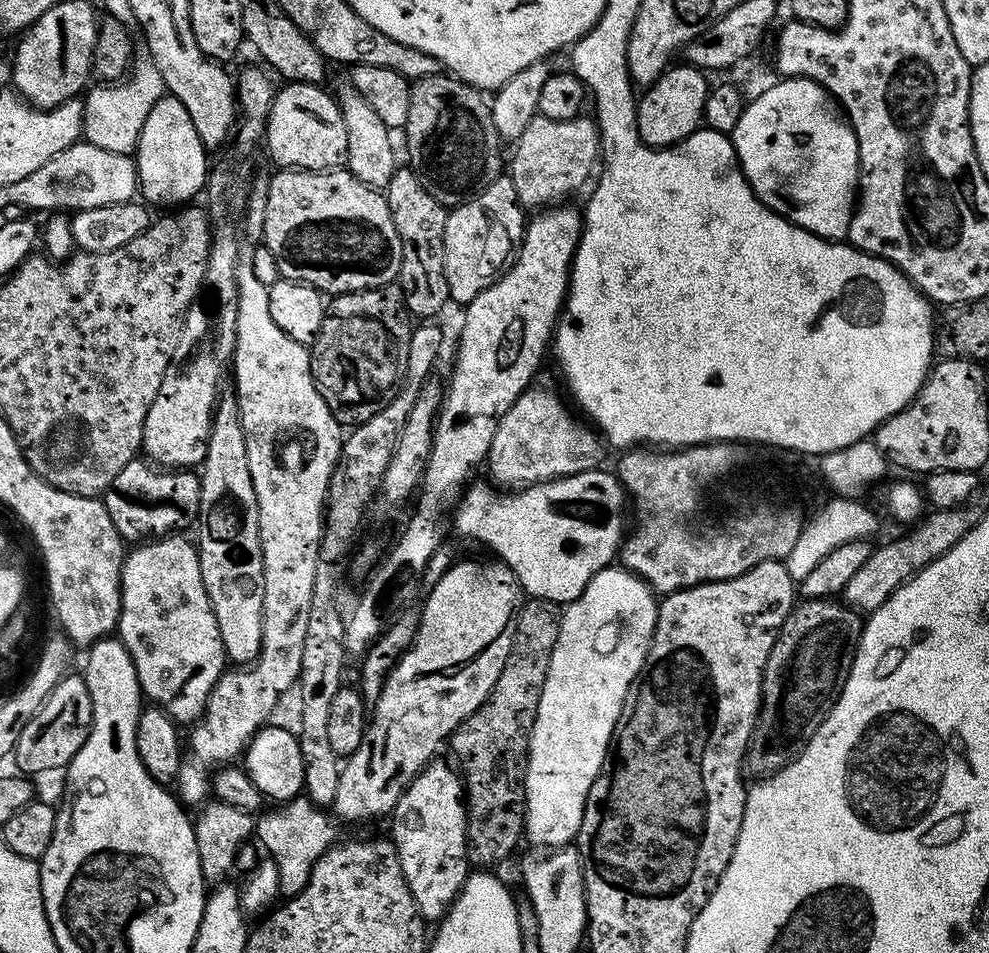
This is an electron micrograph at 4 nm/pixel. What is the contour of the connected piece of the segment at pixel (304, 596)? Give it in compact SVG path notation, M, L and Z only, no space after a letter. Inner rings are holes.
M250 266L231 269L230 274L235 278L236 285L238 286L238 317L235 322L236 354L234 357L236 393L234 393L234 399L240 411L240 421L242 422L242 430L246 438L246 458L250 462L250 478L254 482L254 490L256 491L258 526L260 527L260 542L262 544L262 554L264 555L264 647L260 649L259 659L272 664L268 668L268 676L272 680L256 680L260 676L260 672L256 669L256 666L249 667L247 670L226 670L222 673L220 681L216 683L210 694L208 704L204 708L204 715L200 717L198 723L191 729L191 731L193 730L192 757L189 760L187 757L181 763L180 773L177 774L174 781L175 795L178 797L180 803L185 806L191 806L191 804L196 804L195 806L203 805L210 796L210 770L215 769L217 766L231 765L235 761L232 759L235 756L237 759L243 753L244 749L248 747L249 742L252 740L252 735L271 721L268 719L271 718L272 711L275 710L276 703L280 700L280 695L288 688L286 681L276 680L280 676L280 668L276 663L280 663L284 667L285 674L292 679L292 682L299 681L300 679L299 666L302 662L302 650L304 649L304 639L306 638L306 622L310 622L310 598L314 590L314 570L316 569L316 559L318 558L318 550L320 549L320 535L324 533L324 510L328 498L328 484L332 481L332 472L336 469L340 458L340 450L344 447L345 438L342 426L334 418L330 406L326 406L322 394L318 394L316 383L312 377L312 358L309 349L305 345L294 342L294 338L290 338L290 334L286 334L275 325L274 318L270 315L267 285L258 281Z

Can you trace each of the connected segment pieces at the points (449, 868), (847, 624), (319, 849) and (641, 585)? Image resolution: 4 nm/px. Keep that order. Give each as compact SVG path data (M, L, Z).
M433 758L429 760L420 773L408 783L408 788L402 794L402 798L398 798L398 802L392 808L390 813L390 821L392 820L392 833L390 839L393 846L396 848L398 854L398 862L402 866L402 874L406 878L406 886L410 886L410 894L414 898L414 902L418 906L420 916L426 922L439 922L443 920L444 915L448 913L448 908L456 901L456 896L462 890L462 886L466 882L468 873L470 871L470 849L468 846L468 810L466 807L466 797L464 795L464 785L462 783L462 776L455 767L452 768L446 761L441 758Z
M801 599L793 607L780 629L772 657L764 667L760 718L752 731L752 743L744 754L744 767L749 777L773 776L804 751L809 738L830 714L837 696L842 694L862 633L861 613L839 599Z
M304 794L285 800L279 806L272 806L269 812L263 812L254 820L255 839L260 839L261 846L268 851L265 852L267 859L272 860L277 867L279 895L284 898L297 896L306 886L314 870L314 862L318 862L322 853L337 843L337 821L321 805L313 804Z
M609 566L594 573L580 595L563 609L558 642L542 686L532 737L528 739L528 768L524 771L524 831L527 839L541 844L541 849L571 845L580 833L586 798L598 770L602 770L618 714L622 714L622 702L652 645L657 607L657 593L646 581L623 566Z

